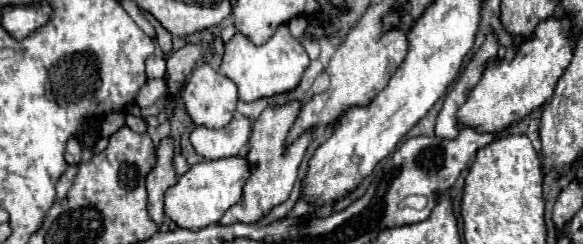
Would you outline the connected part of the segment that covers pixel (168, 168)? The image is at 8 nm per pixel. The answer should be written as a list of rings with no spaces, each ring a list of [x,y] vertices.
[[[164,139],[158,147],[156,167],[146,177],[146,191],[148,191],[148,215],[156,225],[164,223],[164,193],[172,187],[178,177],[172,167],[174,157],[174,143],[172,139]]]

